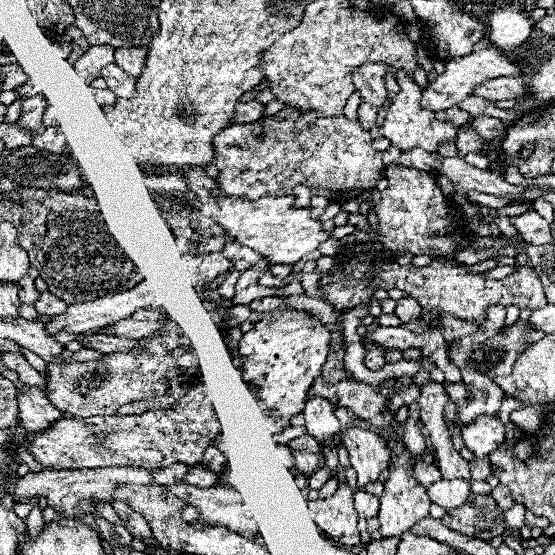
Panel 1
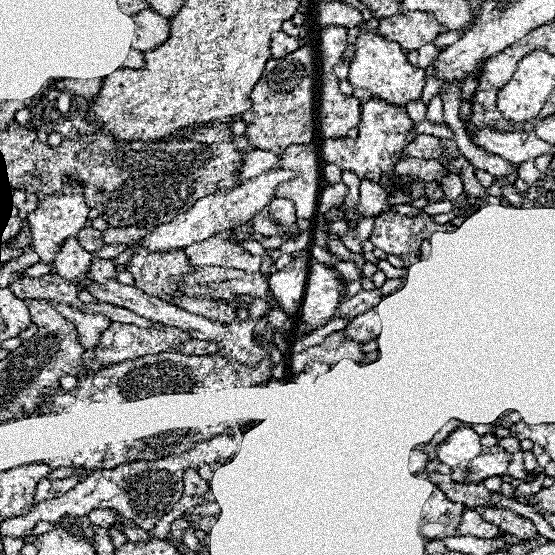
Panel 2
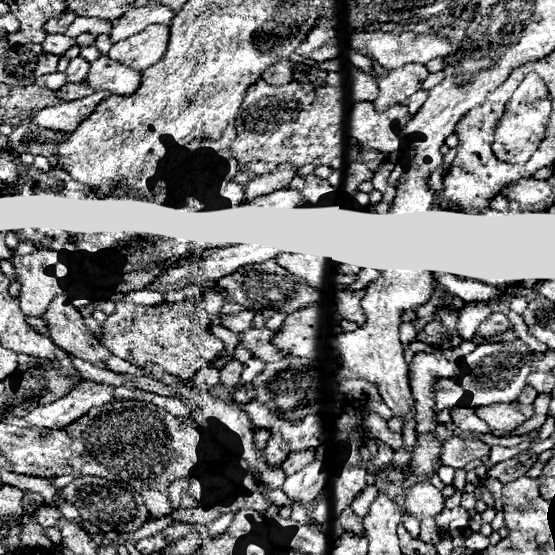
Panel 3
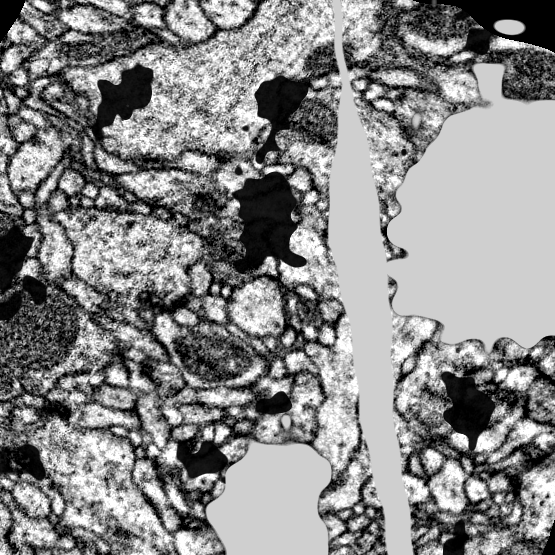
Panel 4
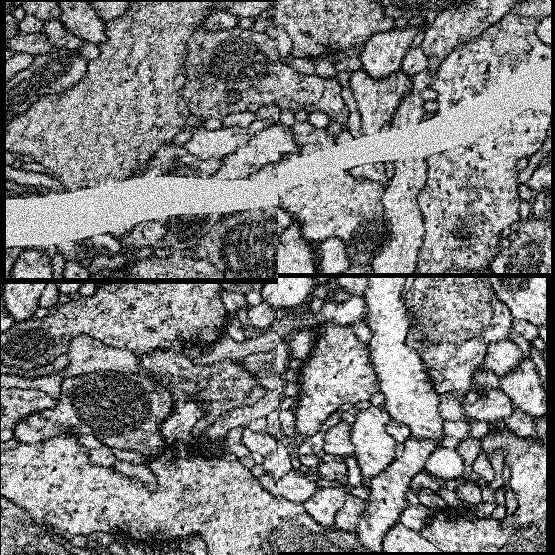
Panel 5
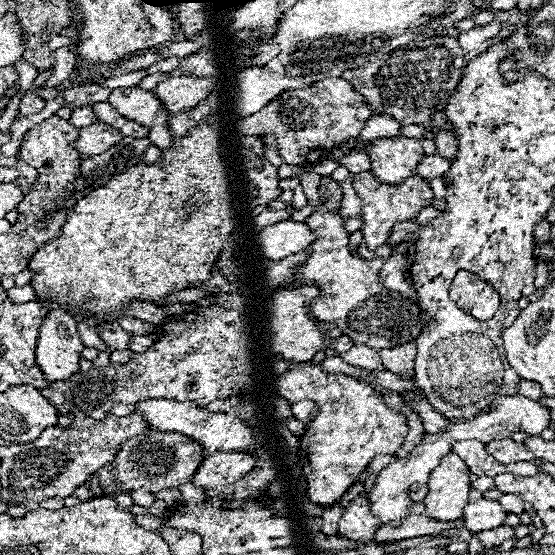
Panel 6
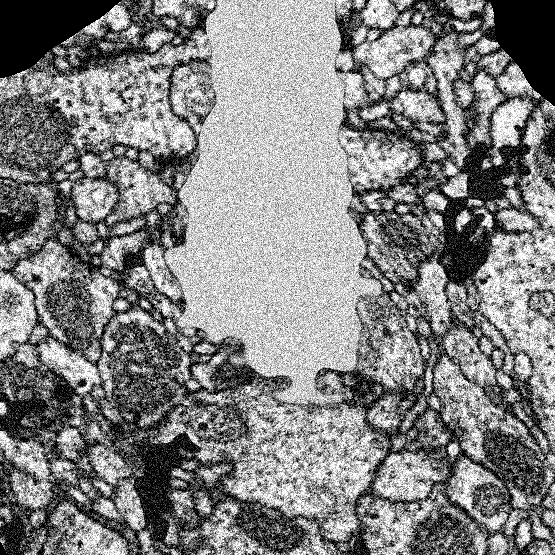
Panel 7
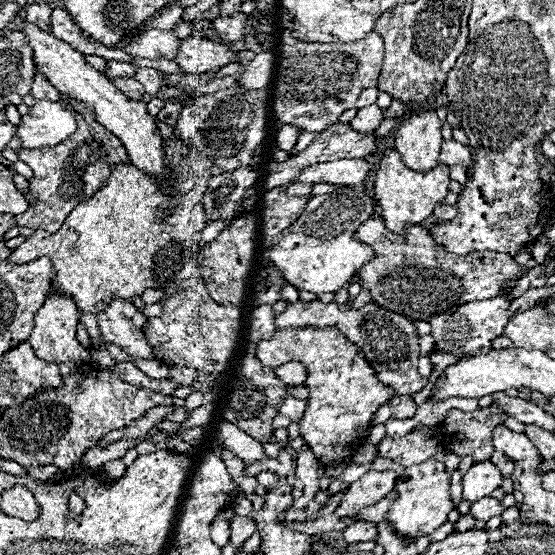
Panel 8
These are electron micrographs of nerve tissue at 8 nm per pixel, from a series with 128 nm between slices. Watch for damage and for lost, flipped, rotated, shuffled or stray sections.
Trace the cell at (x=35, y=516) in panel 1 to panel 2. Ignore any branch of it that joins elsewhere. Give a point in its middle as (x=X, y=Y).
(x=103, y=544)

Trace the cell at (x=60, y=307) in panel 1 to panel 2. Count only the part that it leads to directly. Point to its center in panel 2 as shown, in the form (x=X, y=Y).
(x=121, y=236)

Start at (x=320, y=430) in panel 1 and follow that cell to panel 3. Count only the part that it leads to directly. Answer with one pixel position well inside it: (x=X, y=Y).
(x=307, y=486)

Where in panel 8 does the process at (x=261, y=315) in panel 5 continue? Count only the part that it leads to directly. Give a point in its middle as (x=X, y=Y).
(x=392, y=342)

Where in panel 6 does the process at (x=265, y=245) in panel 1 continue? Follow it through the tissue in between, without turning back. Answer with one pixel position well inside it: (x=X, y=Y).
(x=372, y=315)

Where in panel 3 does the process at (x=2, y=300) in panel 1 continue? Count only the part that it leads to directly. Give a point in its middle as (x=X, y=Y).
(x=68, y=332)

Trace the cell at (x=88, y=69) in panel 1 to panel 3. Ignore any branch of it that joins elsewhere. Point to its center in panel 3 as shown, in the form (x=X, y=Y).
(x=134, y=20)

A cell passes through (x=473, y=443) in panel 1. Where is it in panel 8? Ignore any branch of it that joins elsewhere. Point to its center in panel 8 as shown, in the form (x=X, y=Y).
(x=526, y=412)

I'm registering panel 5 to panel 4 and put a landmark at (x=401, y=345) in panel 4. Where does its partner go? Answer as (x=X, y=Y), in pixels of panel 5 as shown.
(x=400, y=264)

